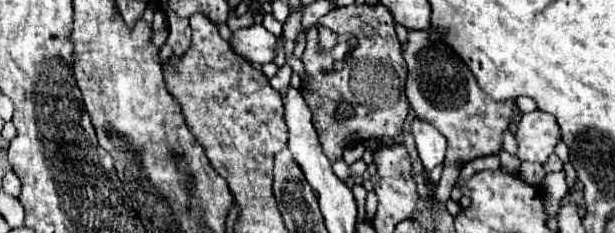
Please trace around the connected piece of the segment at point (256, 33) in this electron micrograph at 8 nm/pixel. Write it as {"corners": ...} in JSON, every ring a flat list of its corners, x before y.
{"corners":[[252,25,232,33,232,49,252,63,272,63,276,57,278,39,268,33,262,25]]}

